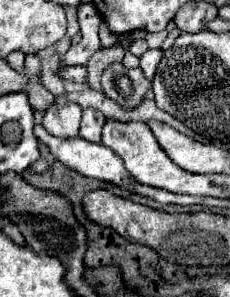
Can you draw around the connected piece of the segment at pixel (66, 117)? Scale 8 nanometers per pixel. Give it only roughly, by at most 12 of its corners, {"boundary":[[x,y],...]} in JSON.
{"boundary":[[55,102],[43,128],[59,138],[79,136],[81,108]]}

